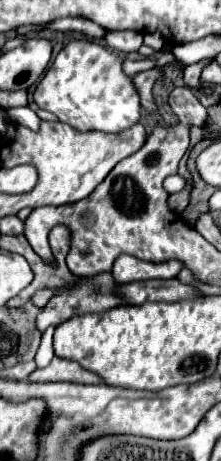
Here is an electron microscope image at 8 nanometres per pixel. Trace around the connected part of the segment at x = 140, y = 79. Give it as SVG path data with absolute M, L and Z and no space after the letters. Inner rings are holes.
M153 68L153 70L147 70L147 72L139 72L133 76L133 82L141 94L141 104L145 110L157 110L157 104L155 100L151 98L151 88L157 80L163 78L163 70L161 68Z

